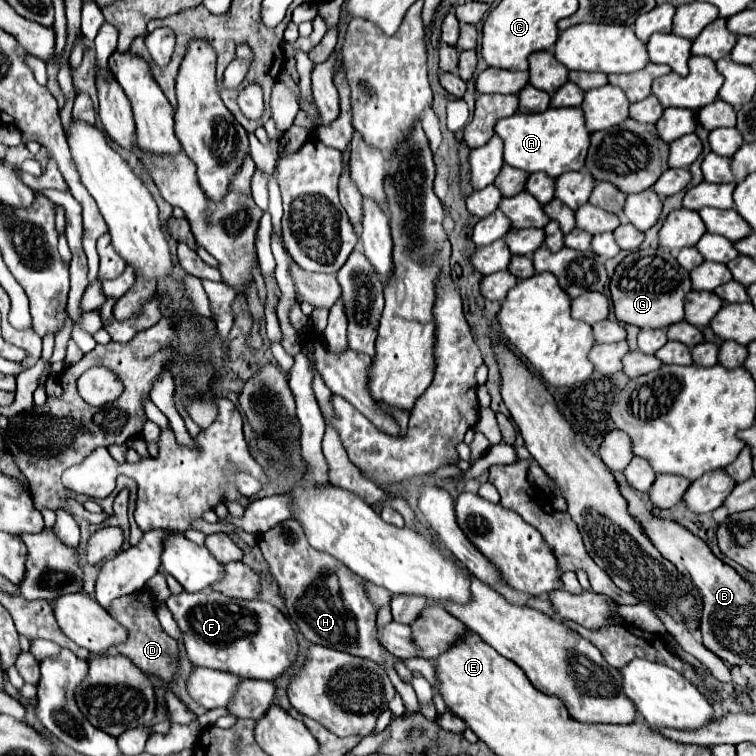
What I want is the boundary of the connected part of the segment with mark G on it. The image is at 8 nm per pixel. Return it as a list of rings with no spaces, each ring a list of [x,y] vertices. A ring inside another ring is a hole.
[[[639,249],[635,253],[629,253],[617,265],[611,279],[615,317],[625,325],[637,325],[641,329],[661,329],[683,321],[683,305],[689,291],[689,273],[677,263],[677,259],[669,251],[663,249]]]

